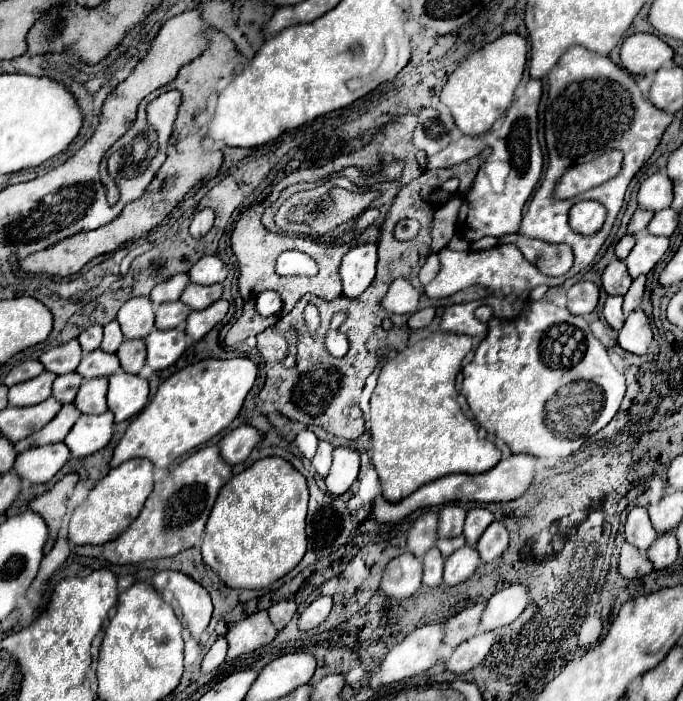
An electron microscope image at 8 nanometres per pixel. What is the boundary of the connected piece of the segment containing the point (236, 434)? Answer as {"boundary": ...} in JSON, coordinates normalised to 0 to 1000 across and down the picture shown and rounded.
{"boundary":[[[356,605],[356,608],[332,616],[321,631],[327,659],[332,659],[335,665],[359,659],[376,631],[379,631],[379,616],[370,608]]]}

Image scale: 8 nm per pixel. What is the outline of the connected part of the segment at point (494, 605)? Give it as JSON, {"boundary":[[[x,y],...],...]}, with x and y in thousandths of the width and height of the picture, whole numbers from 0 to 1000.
{"boundary":[[[748,833],[713,856],[710,876],[704,882],[704,899],[725,899],[754,887],[775,862],[775,836]]]}

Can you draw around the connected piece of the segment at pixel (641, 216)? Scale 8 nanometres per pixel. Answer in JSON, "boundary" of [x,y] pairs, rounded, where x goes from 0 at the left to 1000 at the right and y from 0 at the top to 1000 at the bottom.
{"boundary":[[[933,297],[930,305],[927,305],[927,311],[924,311],[924,317],[921,317],[921,322],[918,322],[918,331],[921,331],[921,334],[936,334],[936,331],[941,331],[941,328],[947,325],[953,308],[956,308],[956,302],[941,300],[941,297]]]}

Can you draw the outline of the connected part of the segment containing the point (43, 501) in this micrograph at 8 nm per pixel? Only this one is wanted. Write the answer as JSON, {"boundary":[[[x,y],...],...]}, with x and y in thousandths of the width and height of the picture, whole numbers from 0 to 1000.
{"boundary":[[[98,676],[98,679],[95,679],[92,685],[86,685],[75,699],[69,699],[66,705],[60,705],[60,708],[54,708],[51,713],[42,716],[42,725],[45,725],[48,730],[54,730],[54,733],[66,742],[66,748],[72,750],[72,759],[75,759],[78,765],[83,762],[83,756],[86,756],[86,750],[89,750],[89,742],[92,742],[95,728],[98,728],[95,713],[98,713],[98,708],[107,702],[113,685],[116,685],[113,676]]]}

